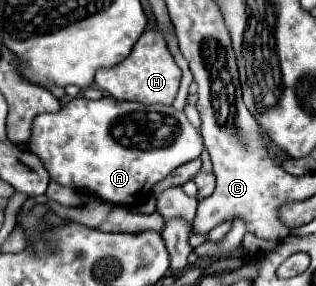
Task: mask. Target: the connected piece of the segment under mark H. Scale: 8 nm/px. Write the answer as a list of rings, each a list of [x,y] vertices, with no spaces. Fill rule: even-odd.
[[[146,30],[138,38],[138,42],[134,44],[126,60],[116,64],[114,68],[96,72],[96,84],[102,92],[108,92],[110,96],[118,100],[134,100],[146,106],[148,104],[168,104],[170,106],[178,94],[180,78],[182,78],[182,72],[176,66],[172,54],[168,52],[160,30]]]

